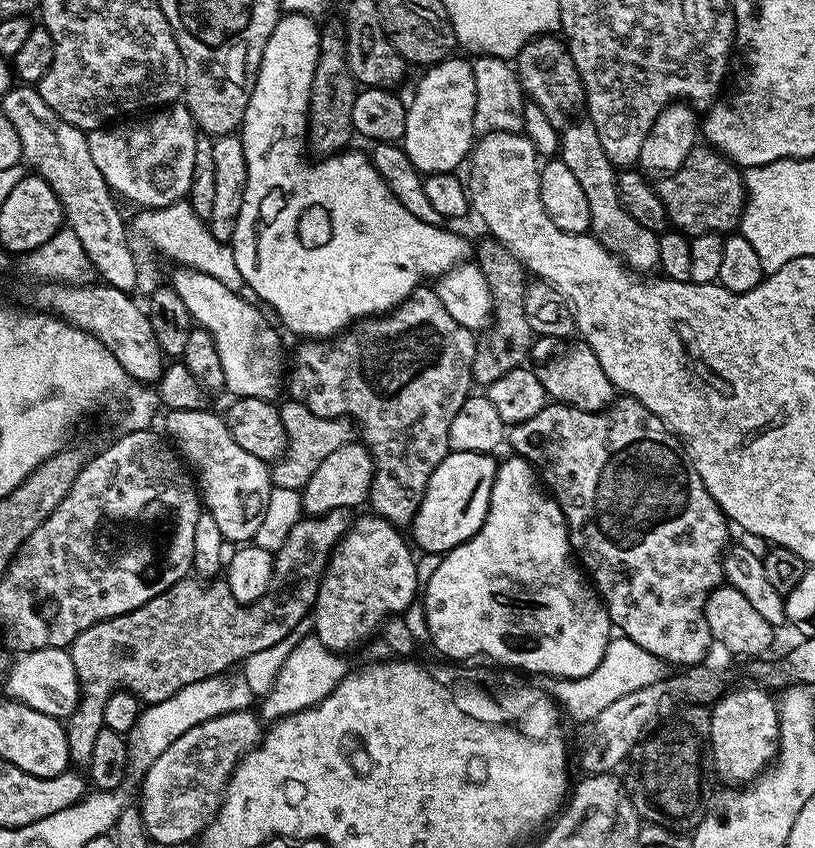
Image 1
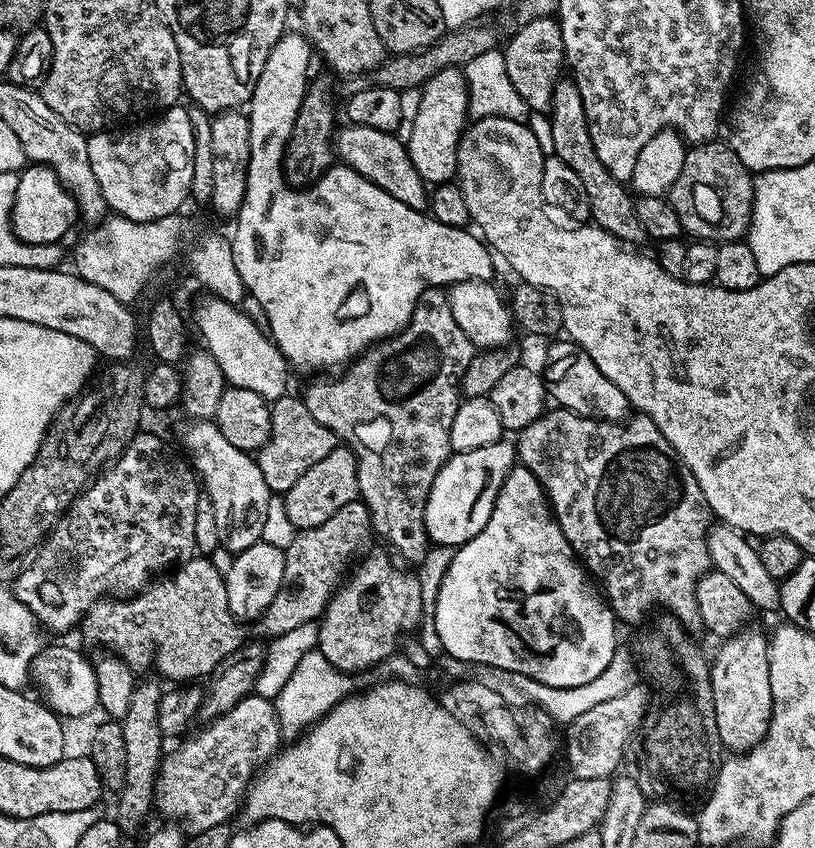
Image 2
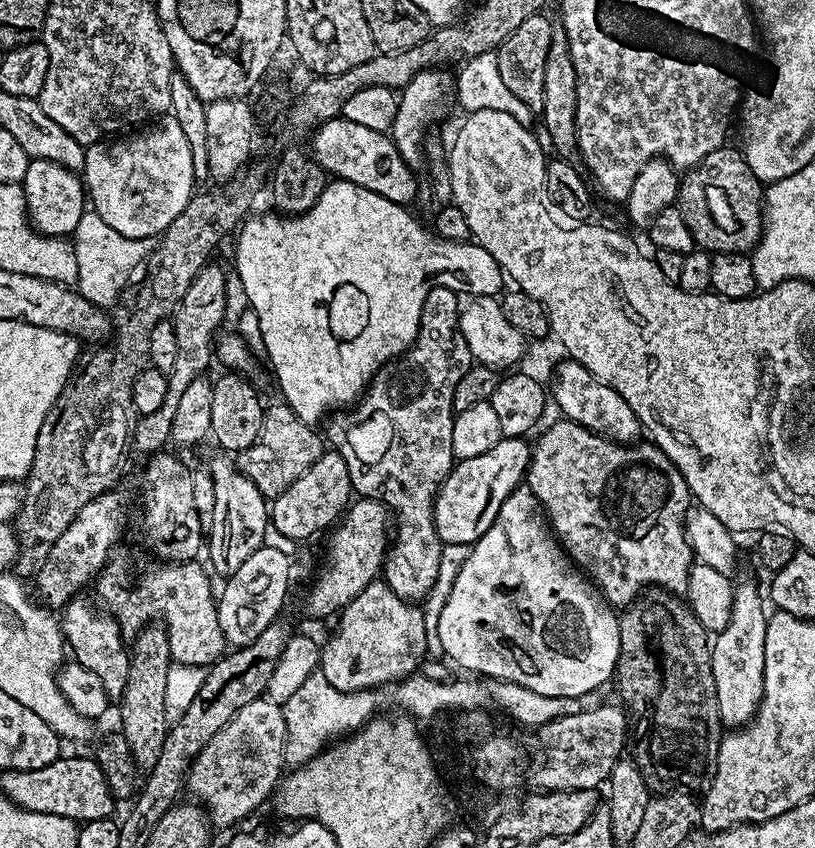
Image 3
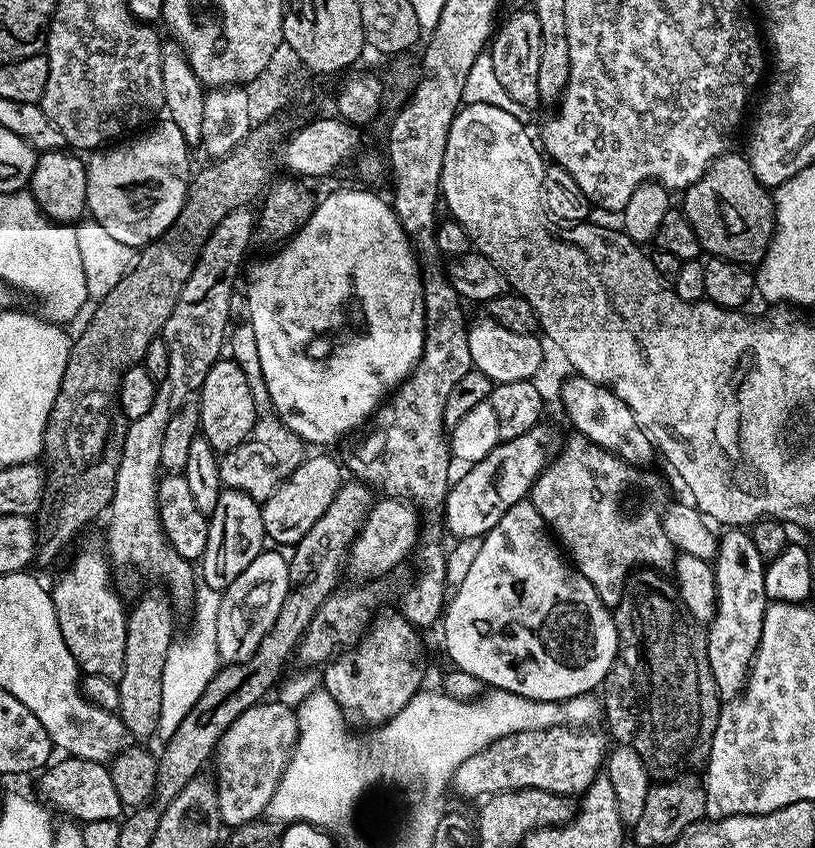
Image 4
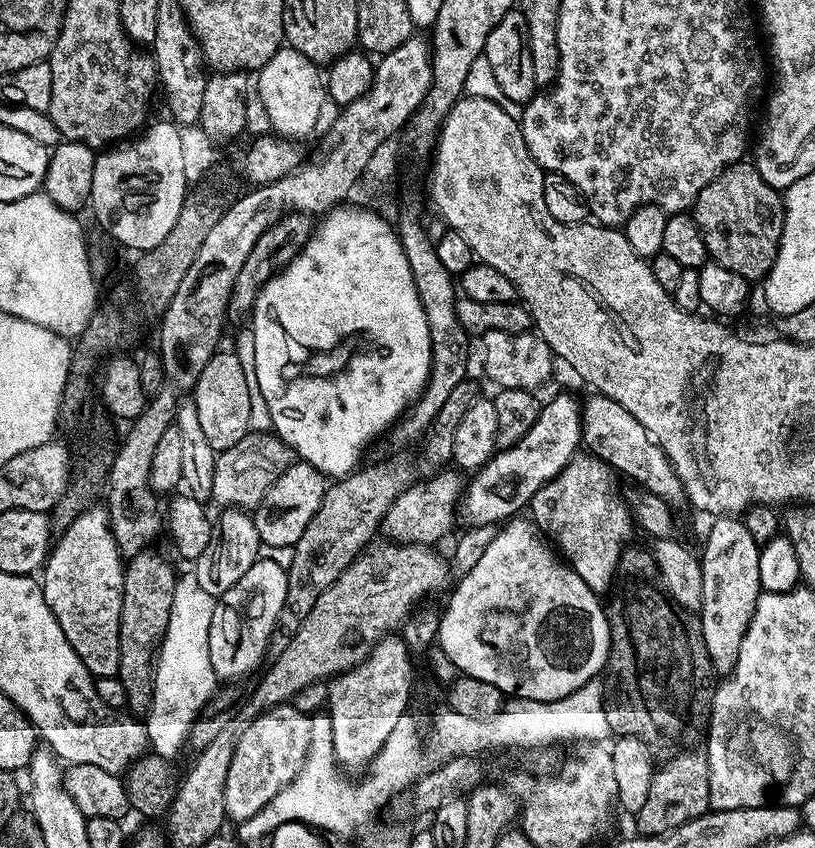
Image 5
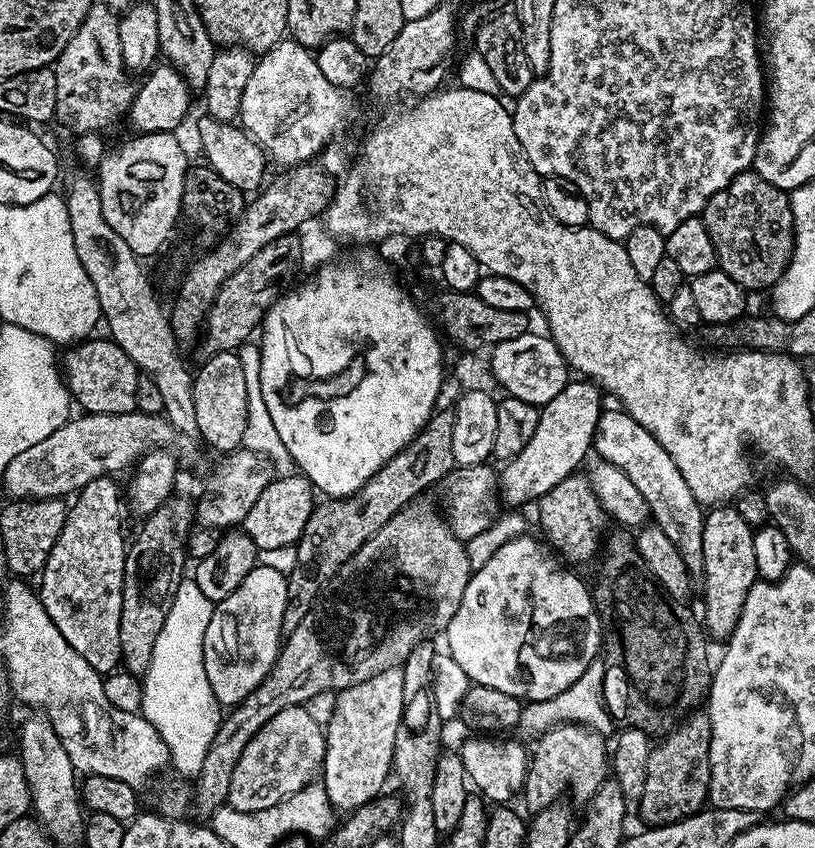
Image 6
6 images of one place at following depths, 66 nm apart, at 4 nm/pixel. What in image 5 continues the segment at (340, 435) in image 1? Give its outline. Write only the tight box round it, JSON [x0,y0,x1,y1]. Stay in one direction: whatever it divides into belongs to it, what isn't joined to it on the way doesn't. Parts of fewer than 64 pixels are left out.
[212,431,294,510]

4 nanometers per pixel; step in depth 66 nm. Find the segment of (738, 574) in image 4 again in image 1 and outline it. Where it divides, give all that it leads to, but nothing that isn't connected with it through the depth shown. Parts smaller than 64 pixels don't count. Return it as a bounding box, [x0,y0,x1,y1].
[710,686,780,781]

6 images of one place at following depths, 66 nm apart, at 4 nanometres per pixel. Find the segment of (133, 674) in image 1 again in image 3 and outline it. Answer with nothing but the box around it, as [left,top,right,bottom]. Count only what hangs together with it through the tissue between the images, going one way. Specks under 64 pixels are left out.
[94,498,390,667]

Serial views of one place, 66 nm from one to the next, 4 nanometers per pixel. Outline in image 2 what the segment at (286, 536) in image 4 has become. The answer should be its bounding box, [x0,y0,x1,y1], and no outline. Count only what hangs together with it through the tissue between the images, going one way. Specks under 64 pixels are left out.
[283,446,358,530]

